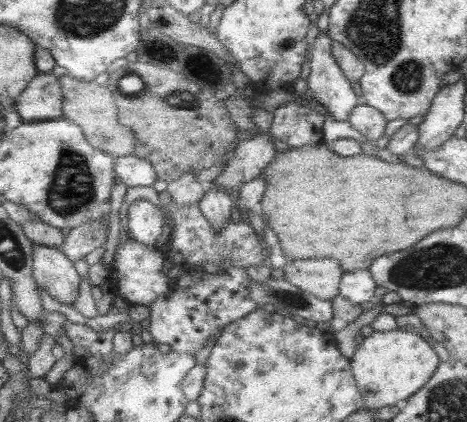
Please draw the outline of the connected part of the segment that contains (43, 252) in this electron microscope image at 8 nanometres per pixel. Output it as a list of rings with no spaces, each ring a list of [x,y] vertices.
[[[36,242],[33,252],[33,276],[40,289],[46,290],[59,302],[74,306],[82,285],[74,261],[59,247],[51,247],[44,243]]]

